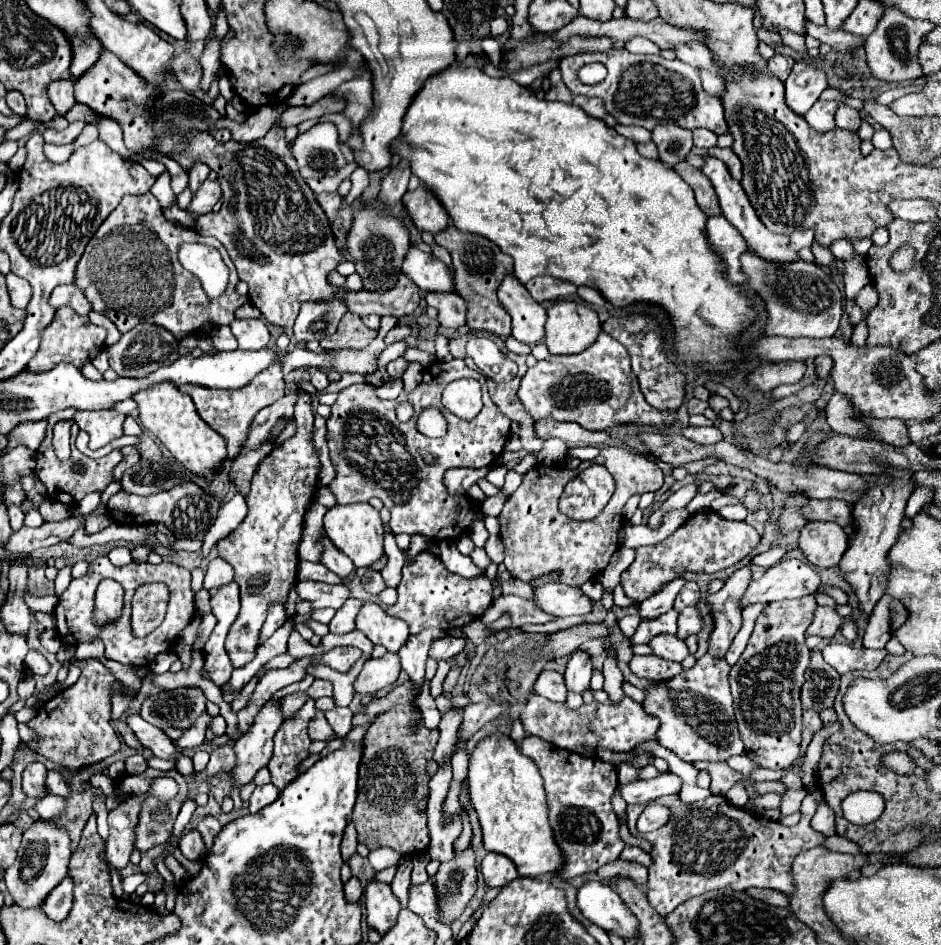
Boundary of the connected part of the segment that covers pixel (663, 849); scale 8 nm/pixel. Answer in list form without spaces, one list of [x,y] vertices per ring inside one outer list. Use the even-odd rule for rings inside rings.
[[[816,793],[807,794],[802,801],[802,820],[788,828],[780,822],[772,822],[766,820],[758,814],[752,814],[744,808],[732,806],[724,796],[708,796],[700,802],[694,804],[684,804],[680,800],[680,794],[670,794],[670,796],[662,796],[658,798],[654,804],[664,804],[670,810],[670,820],[648,834],[640,834],[636,830],[636,818],[628,818],[628,828],[636,838],[642,838],[646,842],[652,844],[652,864],[648,866],[648,882],[650,882],[650,892],[648,892],[648,902],[650,906],[666,916],[670,914],[676,906],[680,906],[682,902],[686,902],[692,896],[700,896],[706,894],[710,890],[716,888],[732,888],[732,890],[748,890],[752,886],[760,886],[760,888],[776,888],[784,894],[788,894],[788,890],[792,890],[792,882],[790,882],[790,864],[792,858],[800,852],[800,850],[808,850],[814,846],[824,844],[826,836],[816,832],[810,826],[810,820],[816,812]]]

